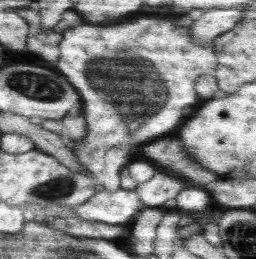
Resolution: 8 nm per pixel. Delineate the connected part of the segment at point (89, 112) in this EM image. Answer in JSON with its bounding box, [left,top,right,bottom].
[55,16,218,192]

